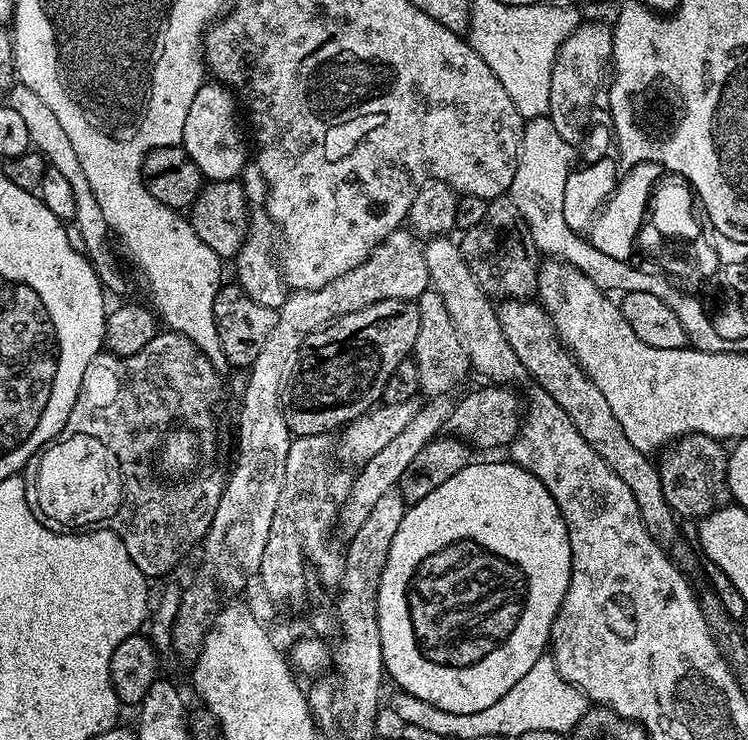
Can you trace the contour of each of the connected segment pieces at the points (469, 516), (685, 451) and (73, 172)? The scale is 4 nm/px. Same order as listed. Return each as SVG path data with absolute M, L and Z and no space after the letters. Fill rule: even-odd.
M473 462L466 465L462 470L458 470L458 474L454 474L454 478L442 482L442 486L438 486L438 490L433 490L431 494L426 494L426 498L415 501L405 511L402 526L398 526L398 534L394 534L394 543L390 545L390 558L386 558L386 566L382 572L382 582L379 586L378 630L382 638L382 658L384 659L385 673L390 677L390 680L392 676L393 682L396 683L395 687L399 691L414 694L414 698L422 698L422 702L430 702L434 706L441 707L442 710L450 710L452 714L474 714L478 710L486 710L486 706L494 706L494 702L498 702L502 698L502 694L506 694L506 690L510 690L510 686L514 686L514 682L518 682L518 678L522 678L522 674L526 674L526 670L530 670L530 666L534 666L534 662L538 662L538 658L545 655L552 639L552 627L556 621L558 610L566 598L566 590L570 586L571 577L572 550L568 537L568 523L564 521L560 507L556 505L550 490L546 490L544 483L534 474L530 474L524 468L520 468L517 464L511 462L505 462L505 464Z
M692 432L681 436L663 453L664 461L659 461L660 481L673 512L684 516L703 518L715 508L725 508L732 500L728 488L728 454L721 441L714 436Z
M19 82L9 89L8 95L10 95L9 107L18 110L22 114L22 118L26 119L26 124L30 128L33 147L37 151L44 153L48 162L62 172L73 186L74 196L77 201L74 225L77 226L84 242L84 244L82 243L83 251L94 265L95 272L99 275L100 284L104 287L104 312L107 314L114 313L125 304L125 298L127 297L125 295L130 288L121 273L122 270L112 246L112 244L114 245L114 236L111 228L102 214L100 203L94 197L91 183L87 181L84 158L78 154L76 145L73 144L68 132L58 120L58 116L45 102L44 96L38 95L34 90Z

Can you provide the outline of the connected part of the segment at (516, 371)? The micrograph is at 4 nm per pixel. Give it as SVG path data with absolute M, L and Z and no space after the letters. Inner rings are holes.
M438 236L424 244L424 253L431 287L438 294L442 294L442 302L446 302L446 310L450 310L450 318L468 347L471 367L475 371L477 368L485 376L485 381L505 386L511 385L511 380L525 378L524 364L506 338L497 305L480 285L478 278L474 278L461 245L457 241L455 244L448 236Z

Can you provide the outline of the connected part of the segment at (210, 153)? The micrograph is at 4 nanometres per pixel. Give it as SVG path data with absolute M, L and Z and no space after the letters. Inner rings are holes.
M206 82L196 89L194 102L190 102L182 147L186 154L190 154L205 181L235 180L241 175L239 172L243 170L244 163L250 160L250 148L244 145L244 132L236 117L235 98L233 89L219 82Z

